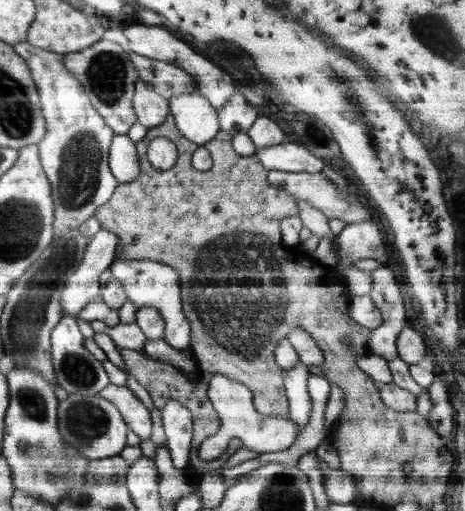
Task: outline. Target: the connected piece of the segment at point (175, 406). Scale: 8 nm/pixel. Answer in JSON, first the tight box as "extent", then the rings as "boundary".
{"extent":[162,400,193,471],"boundary":[[[171,400],[168,407],[164,407],[164,412],[166,416],[162,423],[172,464],[176,469],[185,471],[189,465],[189,451],[193,437],[191,410],[180,401]]]}

